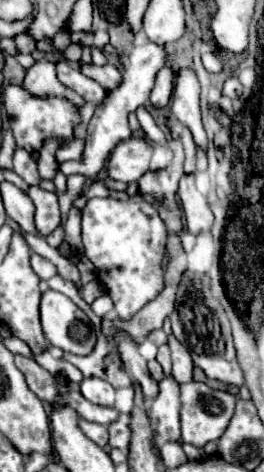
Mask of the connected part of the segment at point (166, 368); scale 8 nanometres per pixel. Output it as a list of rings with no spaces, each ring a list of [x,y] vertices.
[[[164,344],[159,347],[156,356],[156,360],[161,364],[165,375],[171,374],[171,358],[170,358],[170,350],[167,344]]]

